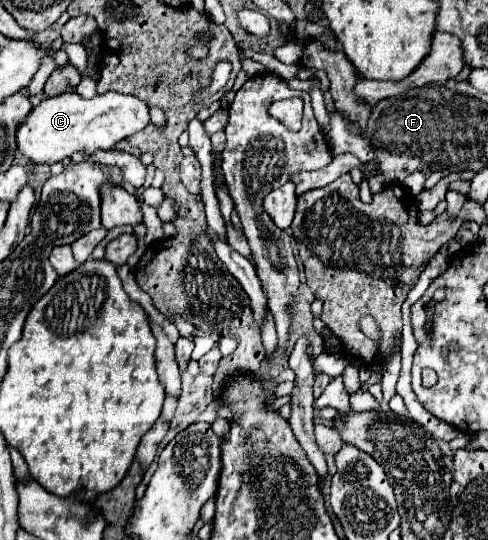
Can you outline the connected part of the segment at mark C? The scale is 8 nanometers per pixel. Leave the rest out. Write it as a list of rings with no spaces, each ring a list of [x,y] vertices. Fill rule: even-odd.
[[[109,91],[93,99],[83,99],[77,93],[63,93],[57,97],[45,97],[29,111],[17,127],[17,151],[33,163],[53,165],[71,157],[75,151],[91,155],[97,149],[111,149],[117,141],[137,133],[147,123],[149,107],[137,97]]]

